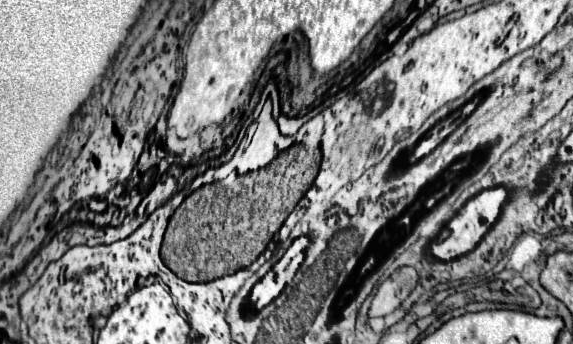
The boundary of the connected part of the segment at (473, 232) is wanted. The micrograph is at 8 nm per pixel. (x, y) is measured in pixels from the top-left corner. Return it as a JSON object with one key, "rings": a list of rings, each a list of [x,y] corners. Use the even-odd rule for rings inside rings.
{"rings":[[[498,185],[498,189],[486,189],[478,195],[474,195],[458,213],[456,217],[446,225],[448,229],[448,237],[446,239],[436,239],[436,243],[428,245],[428,255],[440,259],[440,261],[450,261],[456,257],[466,255],[470,249],[474,249],[478,245],[478,241],[488,233],[488,229],[494,225],[494,221],[500,217],[502,213],[502,205],[506,205],[506,197],[508,197],[508,189],[506,185]]]}

